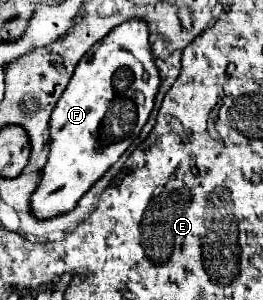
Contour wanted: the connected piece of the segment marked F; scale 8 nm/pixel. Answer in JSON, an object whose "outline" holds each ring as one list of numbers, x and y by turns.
{"outline":[[140,18,126,20,84,54,50,118,50,156,46,166,42,168,40,186,36,188,32,198,34,216,50,218,64,214,76,206,76,202,88,192,88,188,124,154,124,150,140,134,154,108,154,98,160,84,162,76,154,62,150,28]]}

